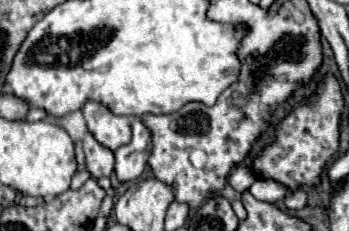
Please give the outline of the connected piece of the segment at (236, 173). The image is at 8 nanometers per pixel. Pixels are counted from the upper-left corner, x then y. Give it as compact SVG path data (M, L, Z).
M244 165L235 167L228 178L228 184L239 192L247 191L256 180L252 170Z

